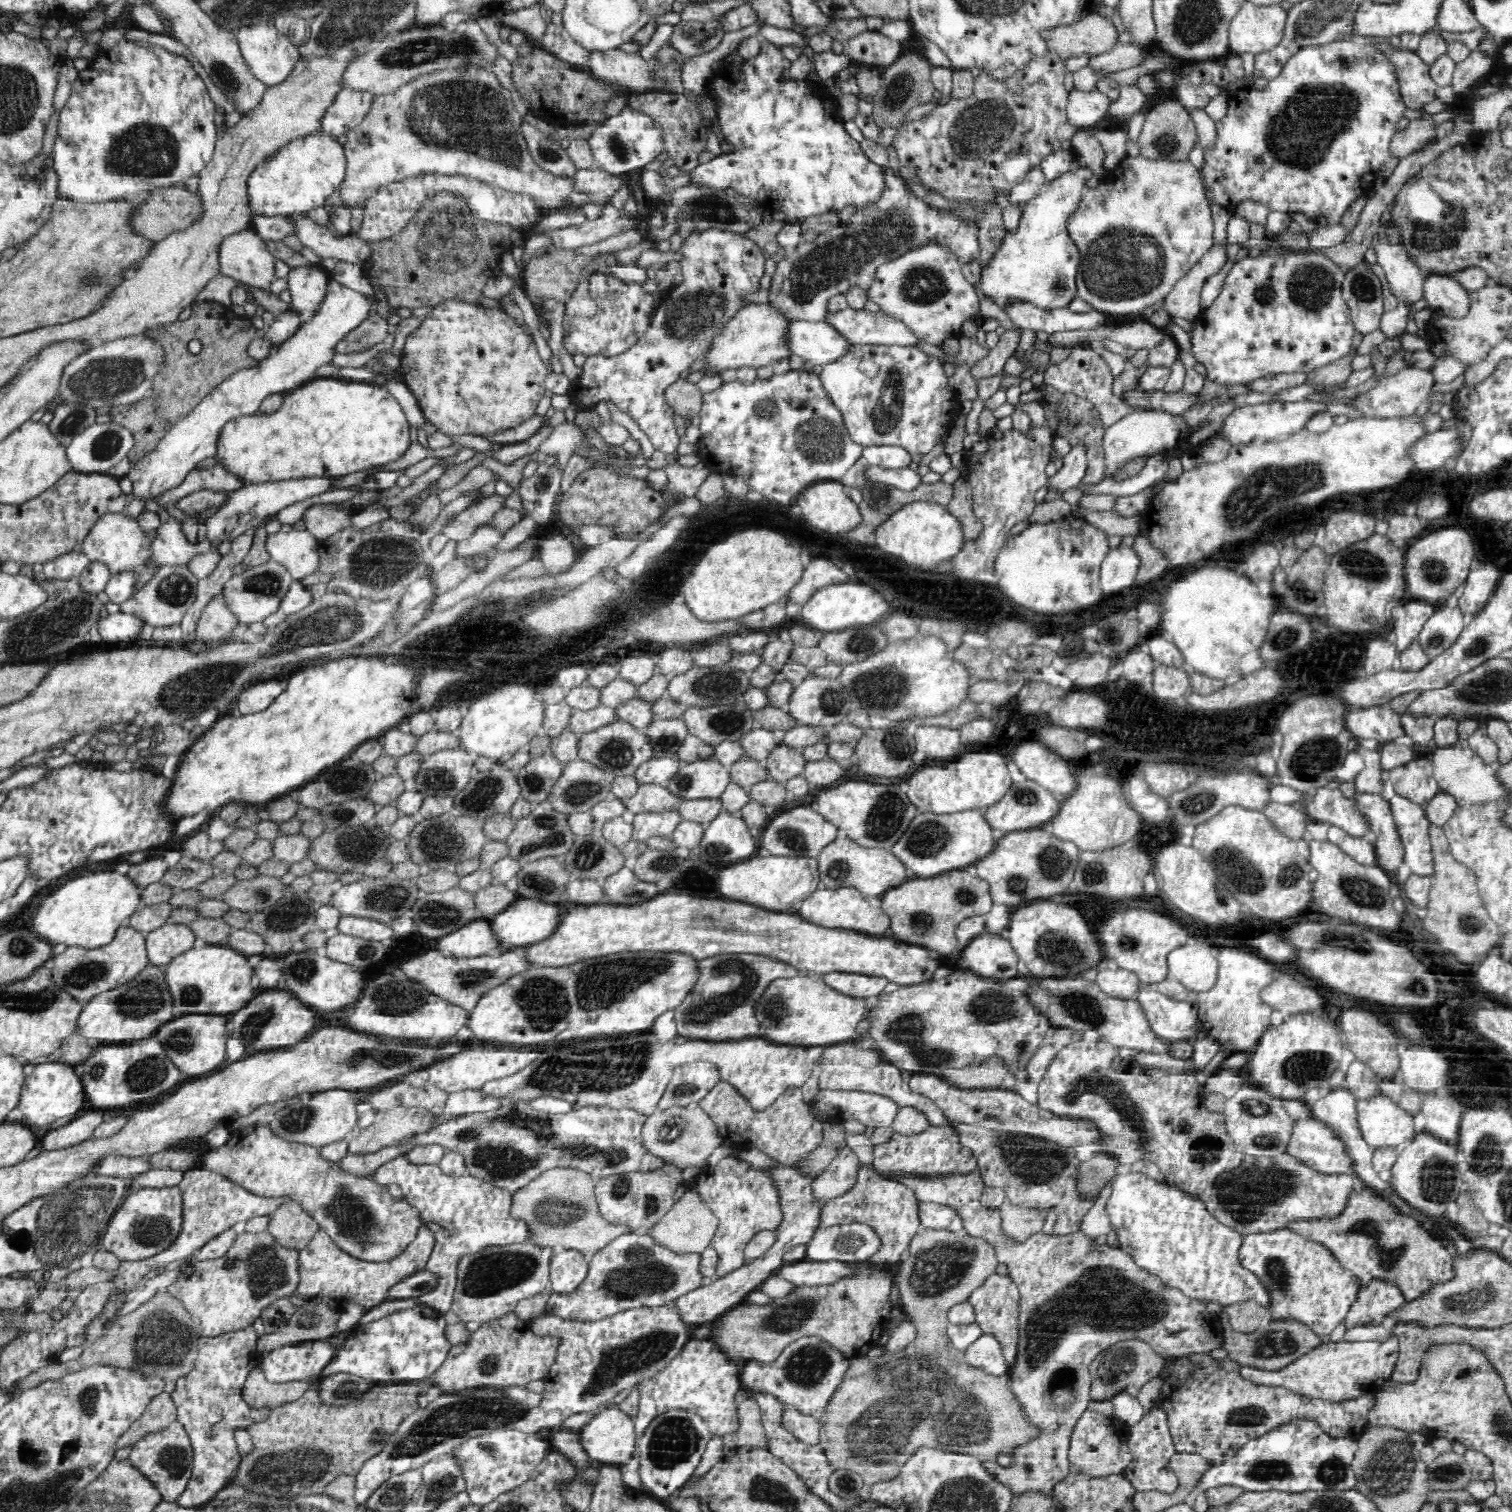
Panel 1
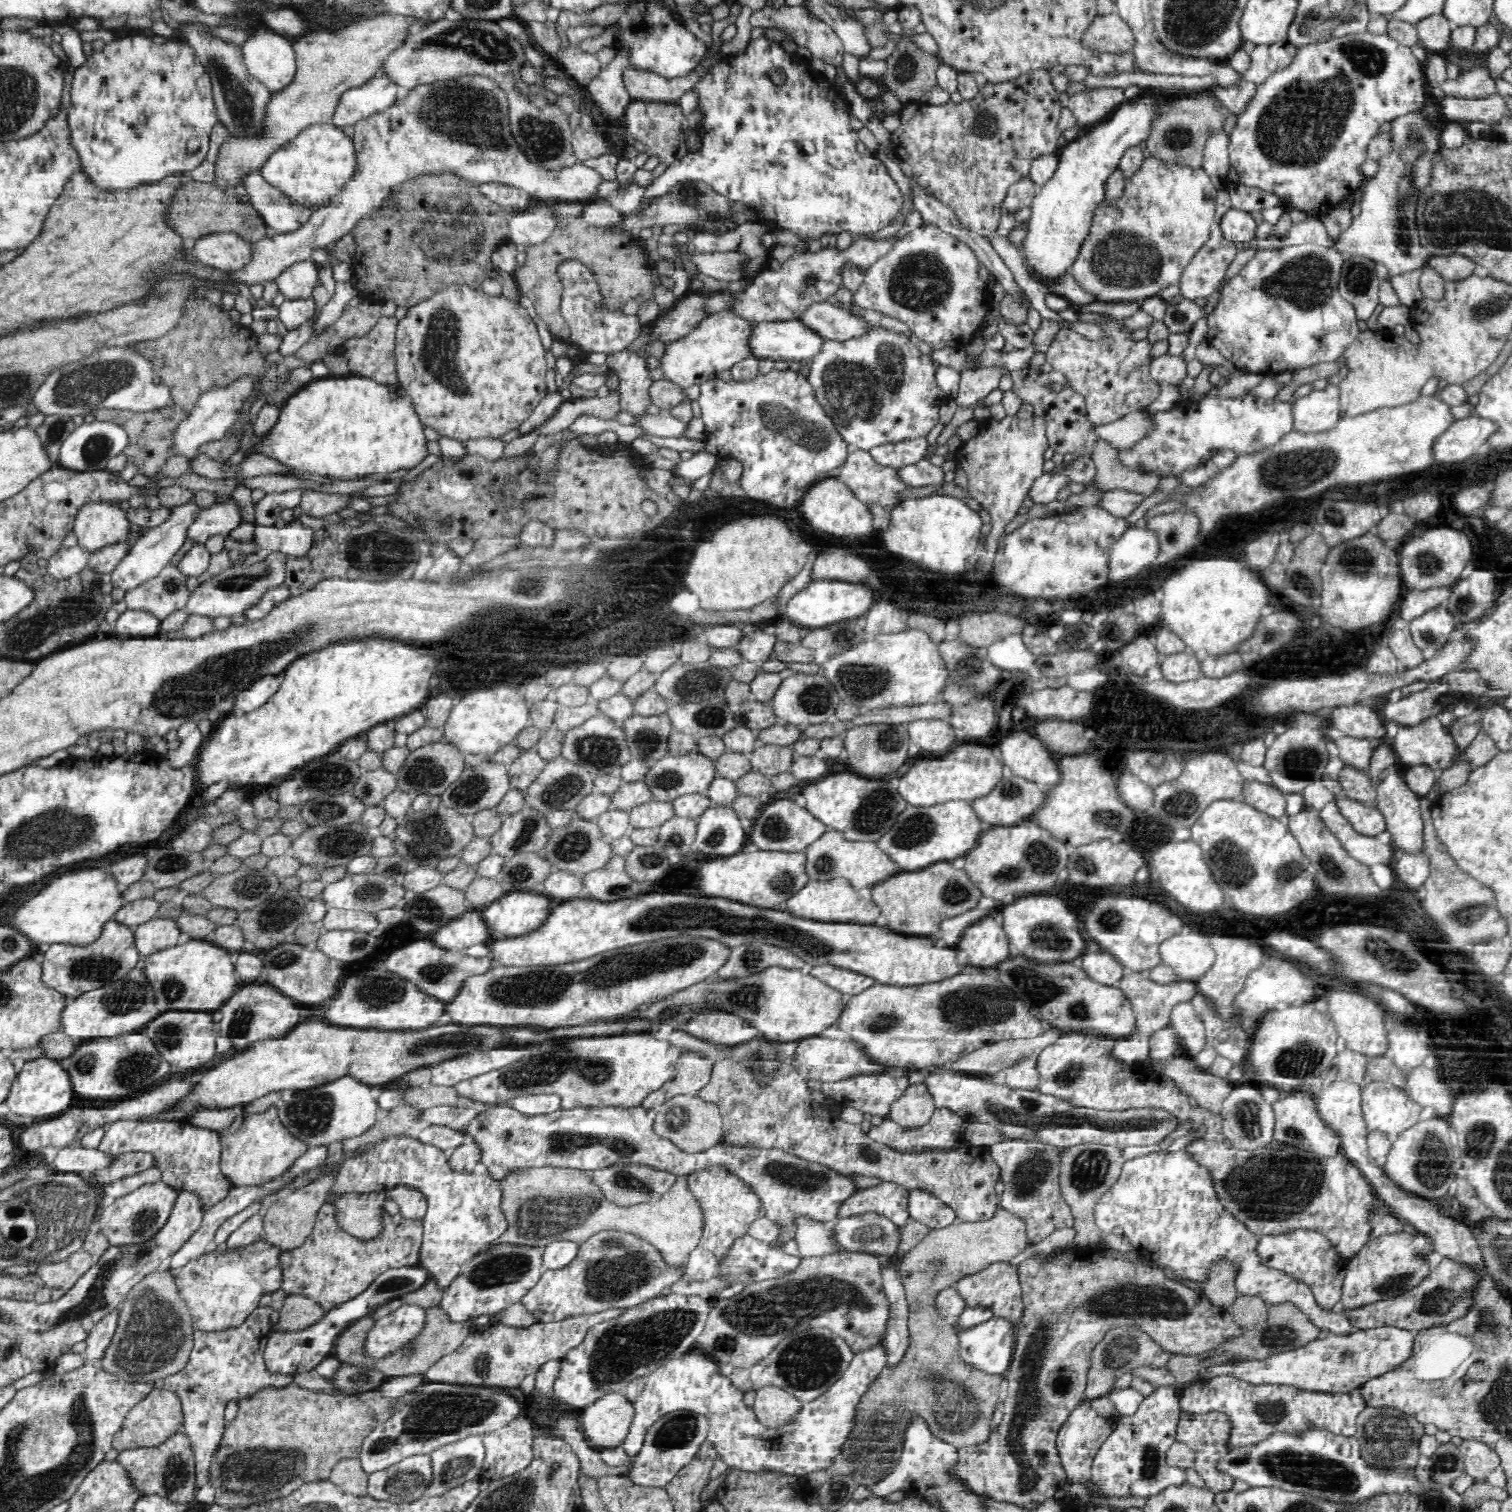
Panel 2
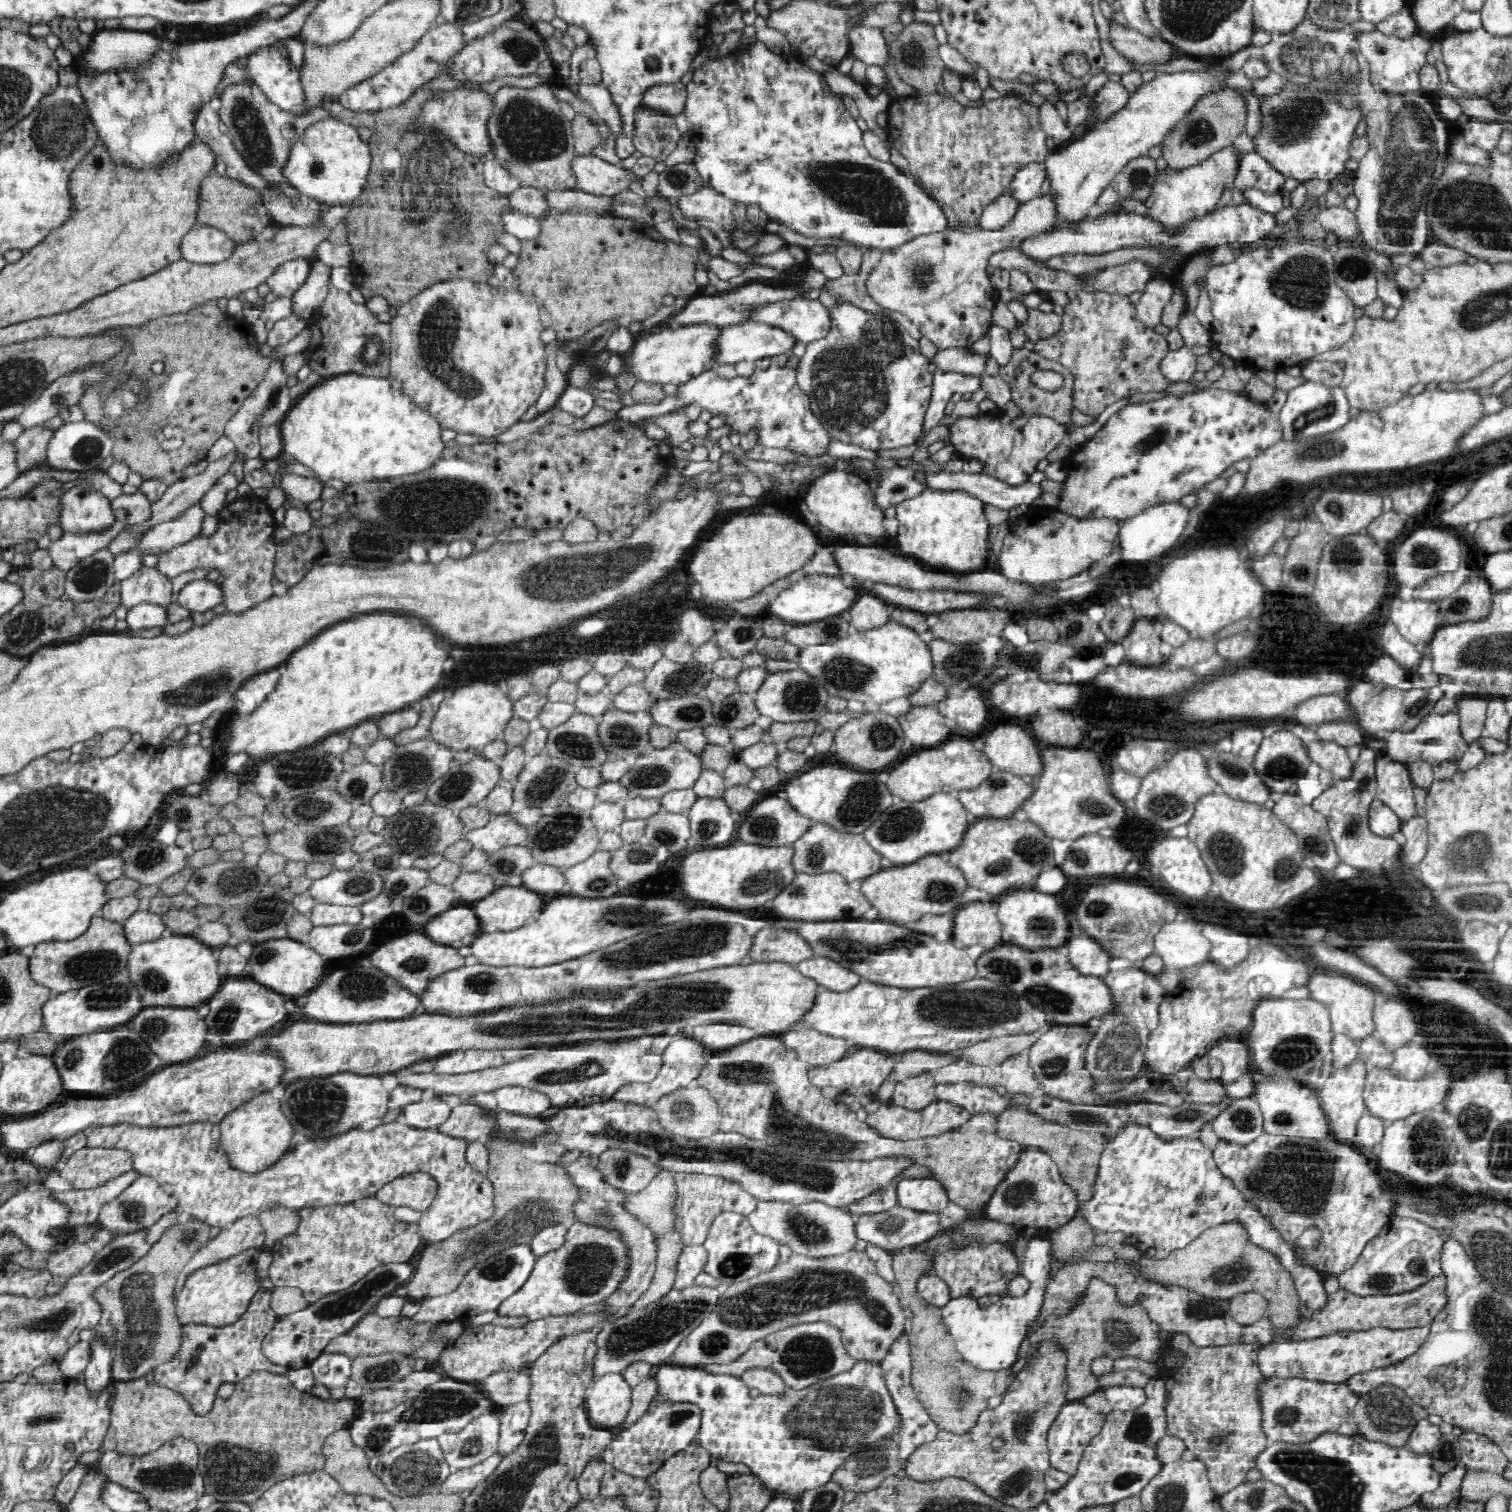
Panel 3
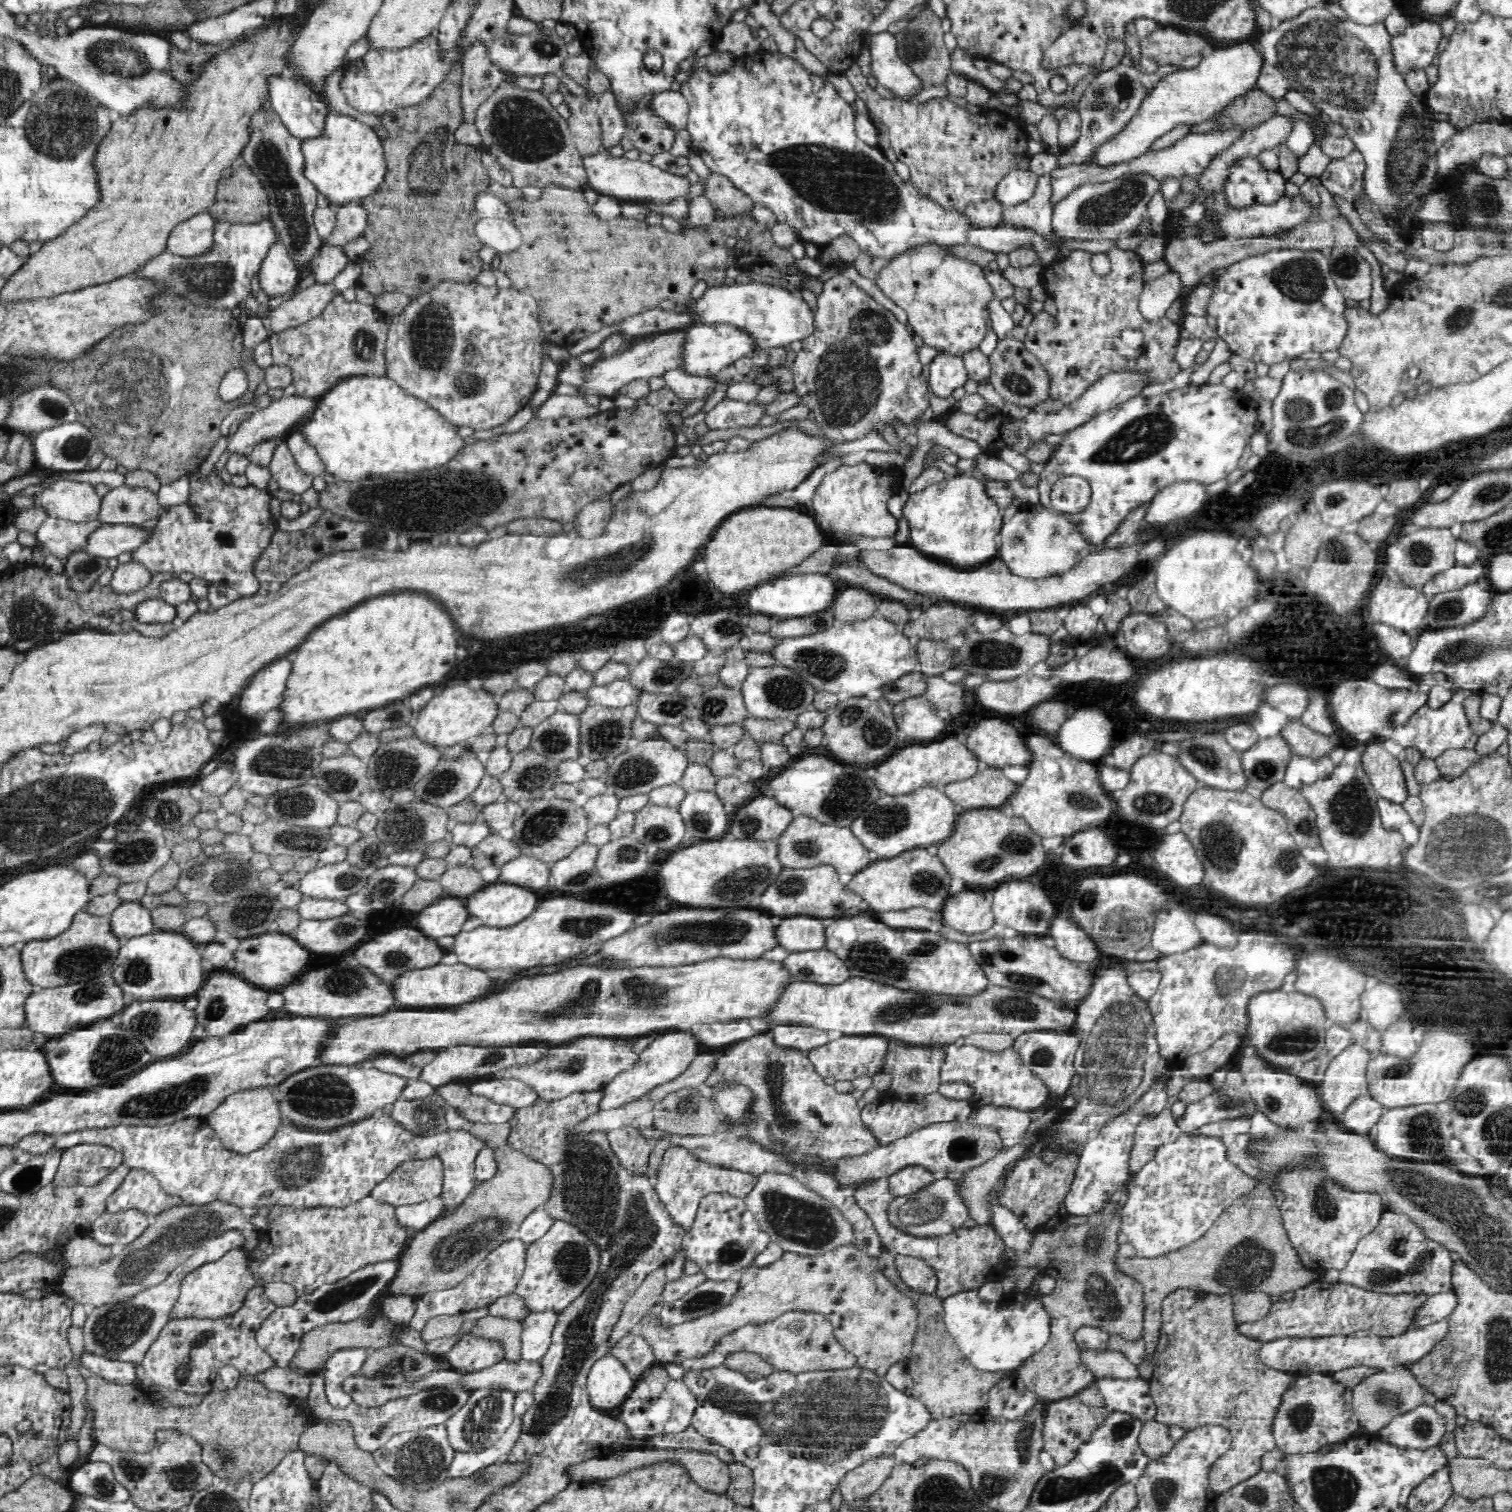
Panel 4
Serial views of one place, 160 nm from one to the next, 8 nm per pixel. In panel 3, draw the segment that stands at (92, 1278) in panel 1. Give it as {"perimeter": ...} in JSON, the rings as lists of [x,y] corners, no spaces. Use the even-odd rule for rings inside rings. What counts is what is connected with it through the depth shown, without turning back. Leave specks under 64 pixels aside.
{"perimeter":[[[73,1241],[61,1251],[52,1253],[45,1268],[52,1276],[72,1277],[80,1272],[87,1264],[94,1260],[96,1252],[90,1248],[90,1244]]]}

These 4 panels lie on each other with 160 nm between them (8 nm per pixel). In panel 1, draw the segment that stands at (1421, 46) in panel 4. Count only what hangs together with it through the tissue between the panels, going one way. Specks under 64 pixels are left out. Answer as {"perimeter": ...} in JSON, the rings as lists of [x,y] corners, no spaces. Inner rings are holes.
{"perimeter":[[[1348,40],[1348,42],[1333,41],[1321,45],[1301,46],[1286,60],[1280,74],[1268,79],[1268,84],[1262,90],[1250,87],[1246,90],[1239,90],[1238,94],[1230,96],[1228,114],[1221,122],[1217,123],[1218,143],[1216,149],[1204,155],[1204,164],[1202,172],[1200,172],[1208,202],[1209,204],[1215,202],[1225,208],[1229,204],[1236,206],[1244,199],[1252,199],[1264,203],[1270,211],[1302,212],[1302,214],[1306,214],[1308,220],[1312,220],[1318,225],[1338,225],[1342,212],[1356,198],[1365,196],[1369,184],[1380,175],[1383,163],[1390,157],[1390,140],[1396,132],[1396,123],[1404,118],[1404,112],[1407,109],[1400,81],[1398,81],[1398,67],[1388,58],[1388,54],[1384,50],[1380,50],[1376,46],[1376,43],[1360,44],[1360,42]]]}

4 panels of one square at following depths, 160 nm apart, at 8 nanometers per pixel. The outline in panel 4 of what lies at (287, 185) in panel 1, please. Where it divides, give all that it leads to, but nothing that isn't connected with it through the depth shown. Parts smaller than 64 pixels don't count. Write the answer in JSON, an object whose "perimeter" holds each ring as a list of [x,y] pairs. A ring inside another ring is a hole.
{"perimeter":[[[330,113],[326,118],[322,137],[314,141],[304,141],[302,151],[305,157],[305,176],[333,206],[341,206],[348,201],[360,201],[375,194],[386,181],[389,166],[385,142],[374,128],[362,124],[352,116]]]}

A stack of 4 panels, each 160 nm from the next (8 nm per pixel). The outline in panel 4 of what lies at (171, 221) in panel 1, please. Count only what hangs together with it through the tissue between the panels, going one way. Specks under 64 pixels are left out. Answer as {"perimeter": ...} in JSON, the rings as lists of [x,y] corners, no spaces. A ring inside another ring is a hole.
{"perimeter":[[[244,162],[236,173],[219,183],[216,200],[208,212],[212,218],[257,223],[269,218],[269,195],[260,178]]]}

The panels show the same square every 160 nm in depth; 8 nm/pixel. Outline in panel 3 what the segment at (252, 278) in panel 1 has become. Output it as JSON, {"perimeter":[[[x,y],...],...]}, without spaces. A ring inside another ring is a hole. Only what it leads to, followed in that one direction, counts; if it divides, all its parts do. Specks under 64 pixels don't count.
{"perimeter":[[[198,220],[181,239],[180,252],[187,262],[218,264],[229,258],[235,250],[235,242],[224,231]]]}

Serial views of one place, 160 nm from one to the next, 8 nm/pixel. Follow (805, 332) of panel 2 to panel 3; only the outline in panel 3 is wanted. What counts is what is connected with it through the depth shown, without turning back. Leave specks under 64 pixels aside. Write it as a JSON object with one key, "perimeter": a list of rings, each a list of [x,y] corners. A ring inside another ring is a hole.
{"perimeter":[[[742,321],[719,327],[713,340],[713,354],[710,357],[713,357],[714,366],[722,369],[726,364],[735,365],[736,362],[742,361],[752,361],[754,363],[764,357],[790,353],[795,344],[795,340],[781,330],[757,322]]]}

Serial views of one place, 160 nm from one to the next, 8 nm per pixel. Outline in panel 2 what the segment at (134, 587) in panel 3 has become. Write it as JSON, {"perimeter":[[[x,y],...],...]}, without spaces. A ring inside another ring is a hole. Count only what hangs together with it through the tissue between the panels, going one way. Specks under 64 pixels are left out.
{"perimeter":[[[168,564],[140,586],[125,591],[124,600],[129,610],[147,610],[162,621],[172,612],[185,609],[190,598],[186,580],[188,577]]]}

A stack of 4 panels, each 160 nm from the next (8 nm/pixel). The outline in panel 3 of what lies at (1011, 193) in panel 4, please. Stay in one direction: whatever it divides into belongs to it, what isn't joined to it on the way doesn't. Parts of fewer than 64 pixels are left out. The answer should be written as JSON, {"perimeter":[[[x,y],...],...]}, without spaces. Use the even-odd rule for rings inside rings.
{"perimeter":[[[1033,163],[1018,169],[1008,188],[1021,205],[1040,196],[1040,188],[1045,179],[1047,179],[1045,163]]]}

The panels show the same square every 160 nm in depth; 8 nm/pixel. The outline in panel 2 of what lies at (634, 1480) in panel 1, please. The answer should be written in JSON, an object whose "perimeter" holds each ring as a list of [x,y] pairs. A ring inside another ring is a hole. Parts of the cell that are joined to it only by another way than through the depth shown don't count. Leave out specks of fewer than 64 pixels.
{"perimeter":[[[882,1346],[854,1355],[846,1372],[843,1372],[842,1376],[833,1385],[830,1385],[825,1393],[811,1401],[800,1402],[799,1409],[786,1422],[771,1427],[758,1421],[754,1407],[748,1406],[744,1401],[745,1392],[734,1386],[734,1383],[721,1373],[718,1363],[702,1353],[688,1352],[680,1358],[665,1362],[654,1372],[645,1376],[644,1390],[634,1403],[636,1414],[622,1443],[626,1447],[626,1453],[632,1458],[641,1447],[646,1431],[658,1418],[672,1411],[690,1410],[694,1414],[702,1413],[706,1417],[709,1426],[706,1439],[711,1442],[720,1460],[726,1462],[730,1469],[805,1478],[812,1473],[828,1470],[834,1464],[834,1458],[842,1454],[843,1446],[846,1446],[846,1441],[850,1438],[854,1426],[858,1426],[858,1404],[864,1401],[866,1394],[869,1394],[870,1386],[877,1382],[882,1370],[886,1369],[886,1361],[886,1351]]]}

